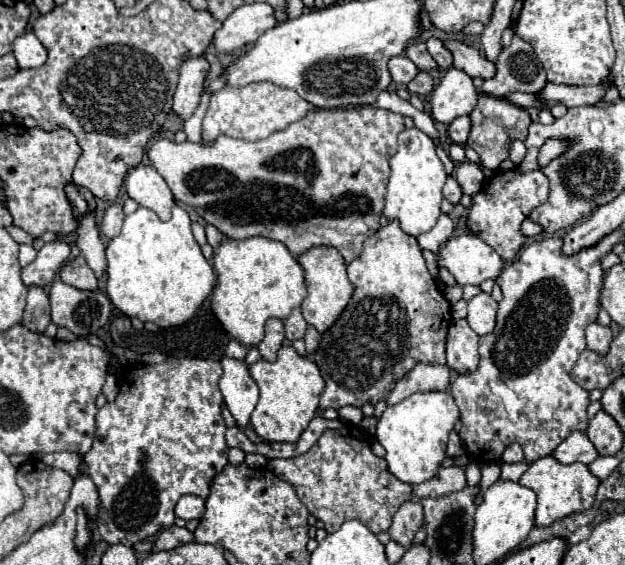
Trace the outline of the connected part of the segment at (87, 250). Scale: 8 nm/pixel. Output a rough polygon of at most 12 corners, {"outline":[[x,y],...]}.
{"outline":[[74,184],[66,196],[80,218],[78,248],[100,278],[106,270],[106,246],[96,230],[96,214]]}

